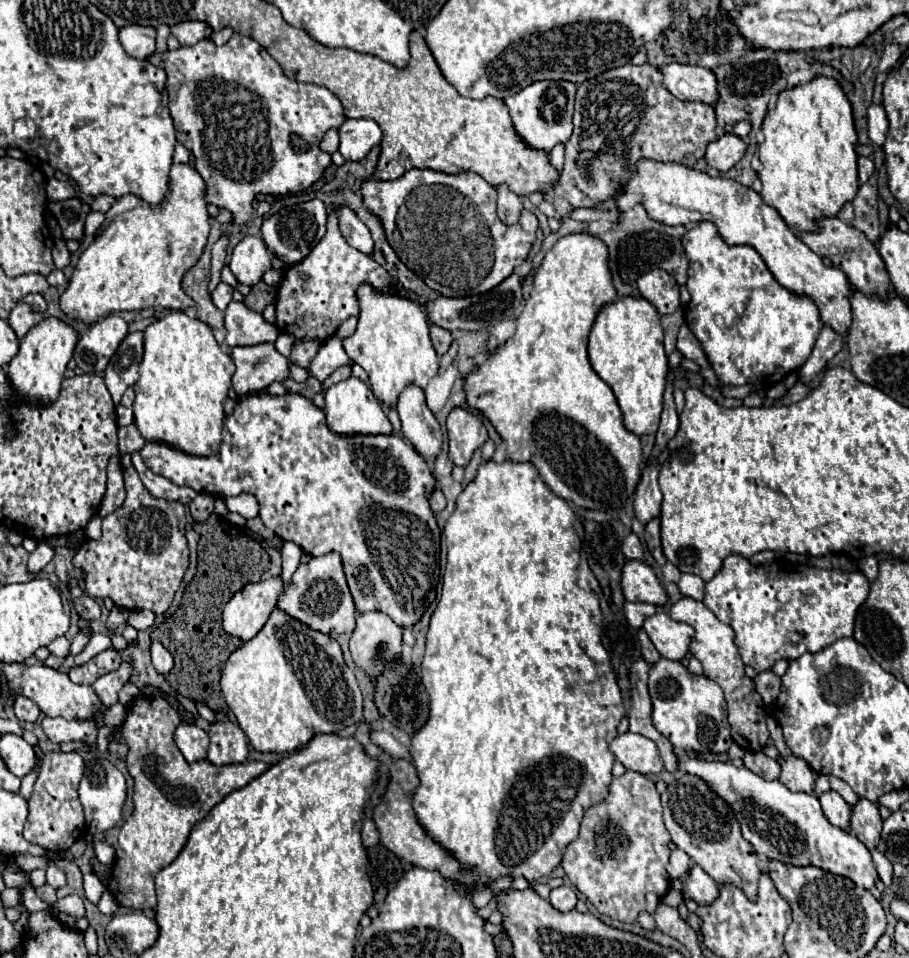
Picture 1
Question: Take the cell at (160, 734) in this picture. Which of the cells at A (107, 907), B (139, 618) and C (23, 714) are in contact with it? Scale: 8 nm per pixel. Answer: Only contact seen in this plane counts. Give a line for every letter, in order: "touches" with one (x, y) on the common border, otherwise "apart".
A: touches (114, 898)
B: apart
C: apart

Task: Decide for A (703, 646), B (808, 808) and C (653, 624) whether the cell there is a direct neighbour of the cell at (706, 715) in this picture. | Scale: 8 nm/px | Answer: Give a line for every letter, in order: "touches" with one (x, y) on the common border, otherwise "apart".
A: touches (725, 704)
B: touches (684, 751)
C: touches (670, 659)

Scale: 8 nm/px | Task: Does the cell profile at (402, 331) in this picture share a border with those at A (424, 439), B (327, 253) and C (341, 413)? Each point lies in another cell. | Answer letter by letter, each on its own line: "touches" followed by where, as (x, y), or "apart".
A: touches (404, 387)
B: touches (374, 287)
C: touches (374, 394)

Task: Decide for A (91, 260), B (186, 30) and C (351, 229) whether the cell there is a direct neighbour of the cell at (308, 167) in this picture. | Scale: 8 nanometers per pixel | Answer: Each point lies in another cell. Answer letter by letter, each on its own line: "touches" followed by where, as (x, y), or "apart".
A: touches (202, 179)
B: touches (195, 43)
C: apart

